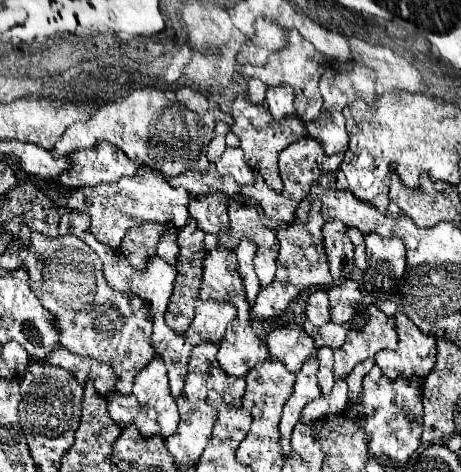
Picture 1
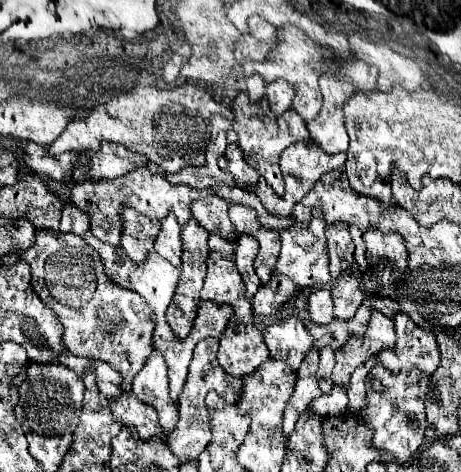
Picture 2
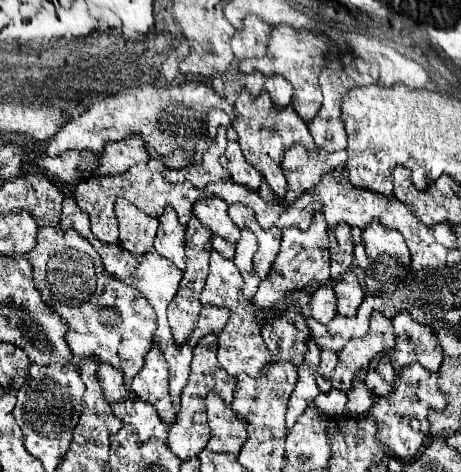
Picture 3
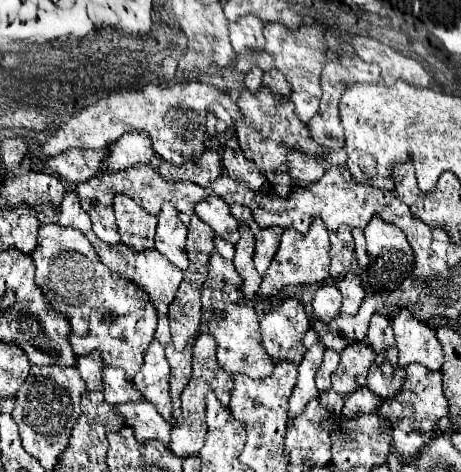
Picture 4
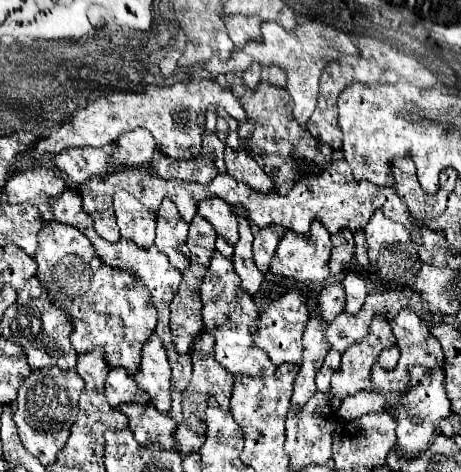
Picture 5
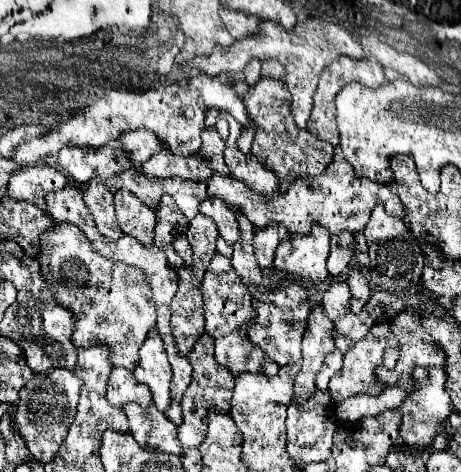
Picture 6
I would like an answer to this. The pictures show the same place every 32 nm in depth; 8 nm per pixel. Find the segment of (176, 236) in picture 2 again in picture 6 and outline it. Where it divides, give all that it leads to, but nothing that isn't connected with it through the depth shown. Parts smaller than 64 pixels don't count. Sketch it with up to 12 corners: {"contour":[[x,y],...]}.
{"contour":[[164,194],[155,209],[154,244],[162,248],[168,262],[182,266],[182,258],[172,250],[172,232],[188,230],[188,220]]}

